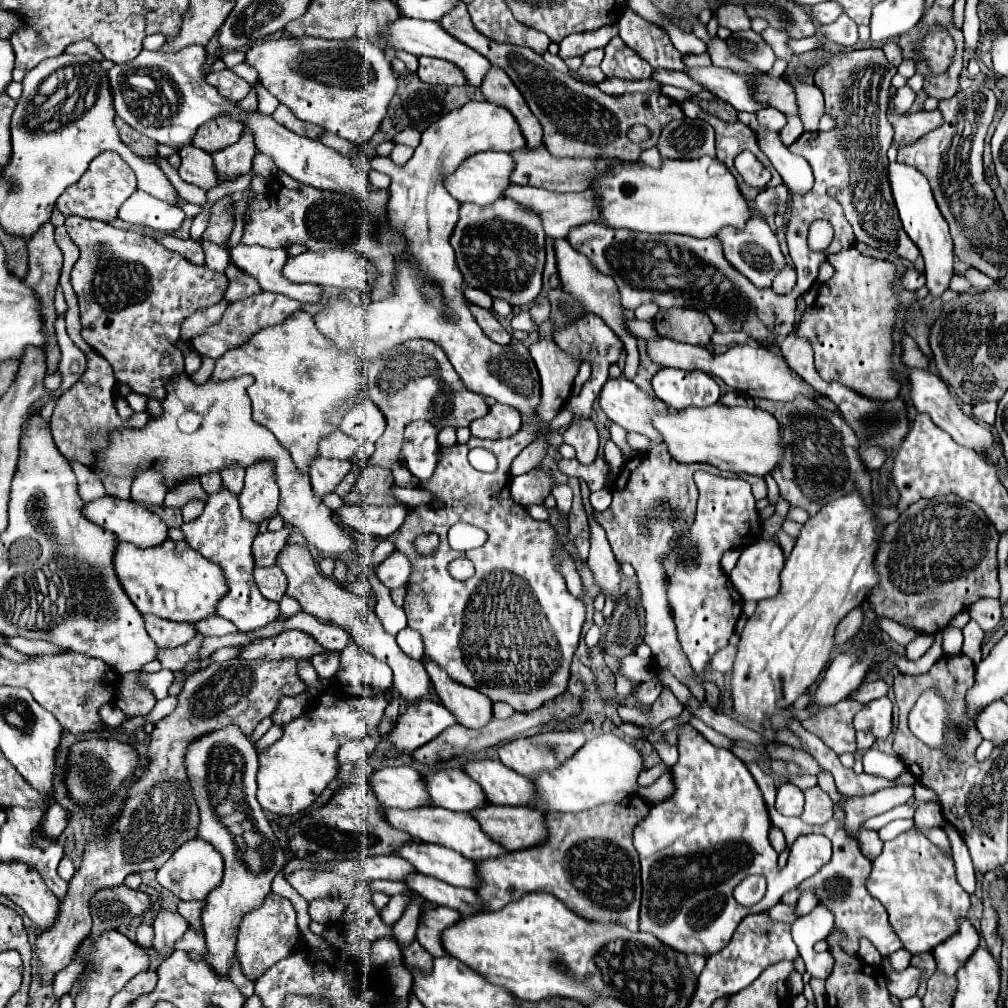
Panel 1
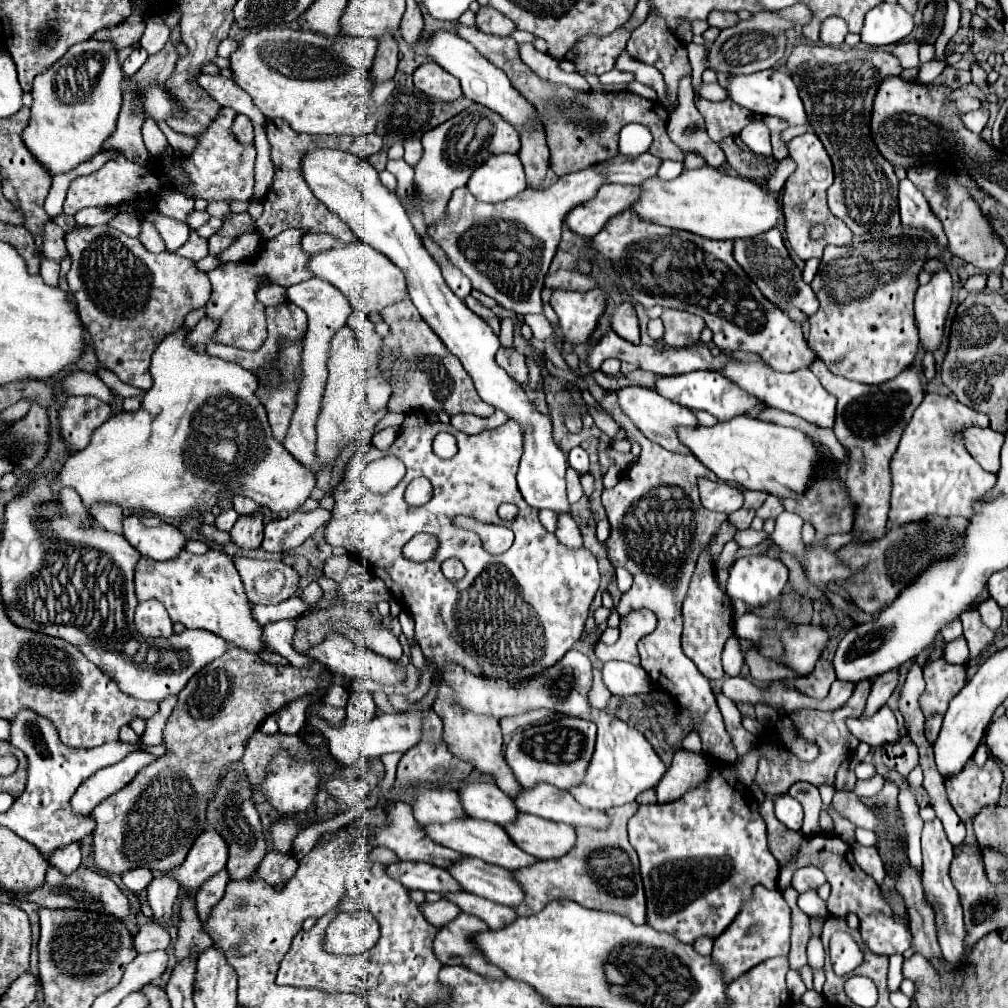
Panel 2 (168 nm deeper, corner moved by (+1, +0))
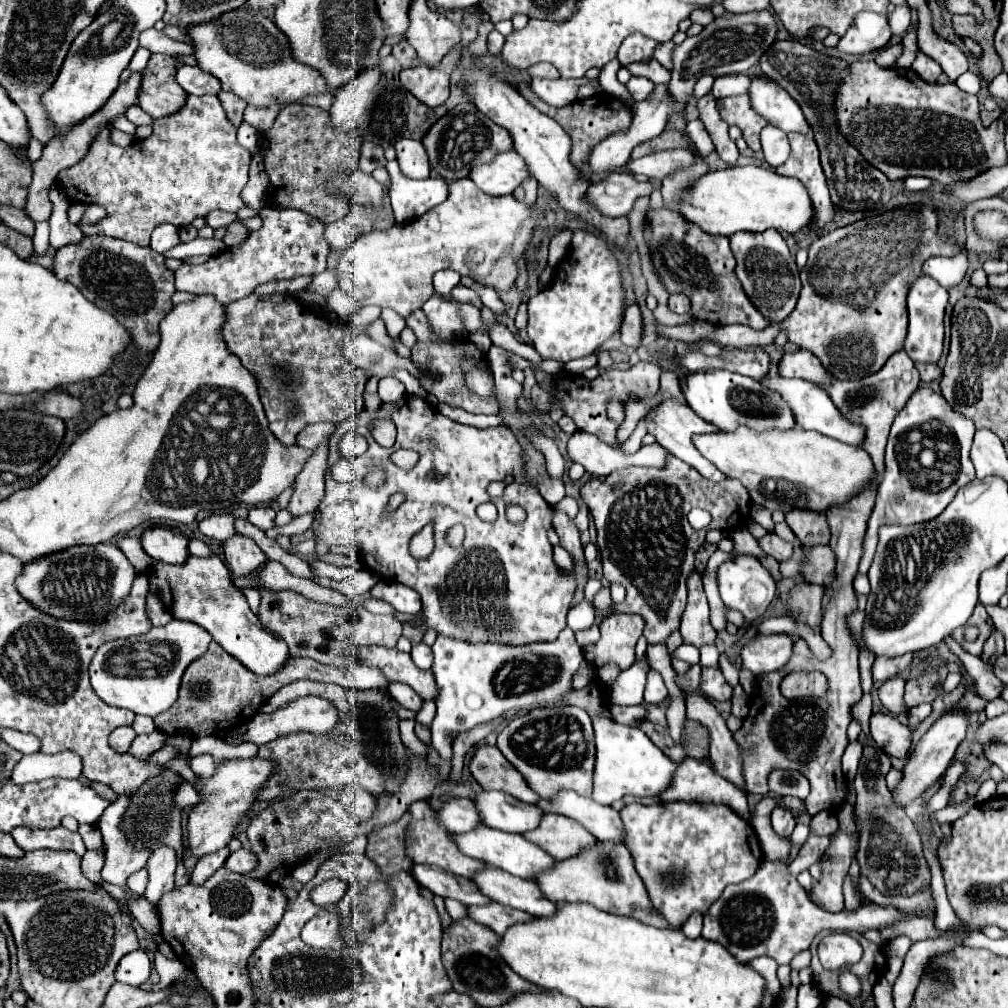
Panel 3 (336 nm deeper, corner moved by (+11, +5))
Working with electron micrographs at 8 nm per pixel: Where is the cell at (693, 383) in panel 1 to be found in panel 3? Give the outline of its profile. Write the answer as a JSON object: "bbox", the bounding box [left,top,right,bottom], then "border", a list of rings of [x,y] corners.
{"bbox":[682,369,794,429],"border":[[[700,369],[694,373],[688,373],[682,383],[682,393],[686,397],[686,403],[708,423],[716,425],[718,429],[732,429],[736,425],[748,425],[752,429],[790,429],[794,427],[794,417],[790,415],[790,409],[780,399],[780,395],[774,395],[772,391],[766,391],[760,381],[724,371],[724,369]]]}

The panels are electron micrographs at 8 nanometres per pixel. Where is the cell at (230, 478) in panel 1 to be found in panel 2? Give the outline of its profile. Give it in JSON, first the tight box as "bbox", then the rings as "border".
{"bbox":[234,496,258,516],"border":[[[236,496],[234,498],[234,510],[238,512],[238,514],[242,514],[242,516],[252,516],[252,514],[256,514],[258,512],[258,504],[254,502],[254,500],[248,500],[248,498],[244,498],[244,496]]]}

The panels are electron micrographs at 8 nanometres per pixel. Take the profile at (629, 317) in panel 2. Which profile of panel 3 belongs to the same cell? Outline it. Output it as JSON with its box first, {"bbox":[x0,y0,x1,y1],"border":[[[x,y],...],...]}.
{"bbox":[620,303,642,347],"border":[[[636,303],[628,305],[624,311],[624,321],[620,325],[620,339],[624,345],[628,347],[638,347],[640,341],[640,331],[642,331],[642,317],[640,317],[640,309]]]}

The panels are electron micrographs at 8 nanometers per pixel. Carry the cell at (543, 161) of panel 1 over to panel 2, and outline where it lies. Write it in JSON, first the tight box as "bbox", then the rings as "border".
{"bbox":[606,152,662,184],"border":[[[644,152],[642,156],[634,160],[624,160],[624,158],[614,158],[606,164],[606,180],[608,182],[618,182],[618,184],[640,184],[648,176],[656,176],[662,160],[652,156],[650,152]]]}

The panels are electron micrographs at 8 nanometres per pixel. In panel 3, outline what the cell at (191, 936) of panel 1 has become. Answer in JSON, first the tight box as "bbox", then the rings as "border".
{"bbox":[115,949,152,987],"border":[[[136,949],[130,955],[126,955],[122,963],[118,963],[115,976],[118,977],[118,981],[140,987],[144,981],[148,981],[150,969],[152,965],[150,965],[148,955],[142,949]]]}

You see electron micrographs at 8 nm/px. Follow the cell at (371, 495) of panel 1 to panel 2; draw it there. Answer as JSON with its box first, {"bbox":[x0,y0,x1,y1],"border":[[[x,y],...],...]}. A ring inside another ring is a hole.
{"bbox":[324,420,600,680],"border":[[[508,420],[500,428],[486,430],[480,434],[464,434],[452,424],[442,422],[426,422],[424,426],[404,428],[402,434],[396,436],[394,444],[388,450],[376,448],[372,442],[366,446],[360,446],[360,450],[354,454],[354,458],[346,466],[346,474],[342,482],[334,490],[334,510],[332,520],[326,524],[324,538],[330,546],[344,546],[350,554],[358,554],[364,558],[370,566],[376,578],[384,580],[386,588],[392,592],[394,598],[400,600],[400,604],[410,612],[410,616],[416,622],[414,638],[418,646],[422,648],[424,656],[434,660],[436,670],[442,672],[442,668],[448,662],[456,662],[464,668],[468,668],[474,674],[490,674],[490,676],[504,676],[510,680],[514,678],[514,664],[528,666],[528,664],[540,664],[540,668],[548,668],[554,662],[558,662],[584,634],[586,618],[590,604],[594,600],[594,594],[600,584],[600,572],[596,566],[596,558],[588,550],[570,550],[558,542],[558,538],[544,530],[544,526],[538,520],[538,510],[528,508],[524,500],[520,500],[520,490],[516,488],[516,468],[522,456],[522,428]],[[438,432],[450,432],[458,440],[458,454],[452,460],[442,460],[432,452],[430,446],[430,434]],[[388,454],[398,456],[406,464],[406,476],[404,480],[388,494],[374,494],[370,492],[364,482],[360,480],[362,470],[368,462],[384,458]],[[426,476],[434,488],[432,500],[420,508],[412,508],[404,502],[404,490],[406,486],[418,478]],[[502,502],[512,502],[518,506],[518,514],[514,520],[502,520],[498,516],[498,506]],[[458,514],[472,516],[486,524],[502,524],[508,526],[514,532],[514,544],[508,552],[500,556],[492,556],[482,548],[480,536],[470,530],[462,530],[450,524],[450,520]],[[426,532],[436,536],[438,550],[436,554],[426,562],[412,562],[404,558],[402,554],[402,542],[408,542],[412,536]],[[458,556],[466,566],[466,576],[462,580],[448,580],[440,564],[450,558]]]}

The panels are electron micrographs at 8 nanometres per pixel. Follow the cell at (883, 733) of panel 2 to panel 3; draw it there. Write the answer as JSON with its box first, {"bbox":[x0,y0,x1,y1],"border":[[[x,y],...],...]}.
{"bbox":[870,713,912,759],"border":[[[874,713],[870,717],[870,731],[876,745],[890,757],[904,759],[908,755],[912,733],[896,717],[886,713]]]}

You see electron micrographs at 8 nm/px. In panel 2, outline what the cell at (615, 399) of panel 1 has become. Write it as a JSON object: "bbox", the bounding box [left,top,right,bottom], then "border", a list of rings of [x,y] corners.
{"bbox":[618,386,698,454],"border":[[[638,386],[618,390],[618,404],[620,404],[620,408],[624,410],[624,414],[630,416],[630,420],[640,428],[640,432],[642,432],[648,440],[652,440],[652,442],[664,446],[664,448],[670,450],[670,452],[690,454],[690,450],[688,450],[688,448],[678,440],[678,436],[676,436],[676,430],[678,430],[680,426],[684,426],[684,428],[690,428],[690,426],[696,428],[696,426],[698,426],[696,416],[694,416],[688,408],[684,408],[684,406],[676,404],[676,402],[670,402],[668,398],[662,398],[658,392],[652,392],[652,390],[648,390],[648,388],[638,388]]]}

